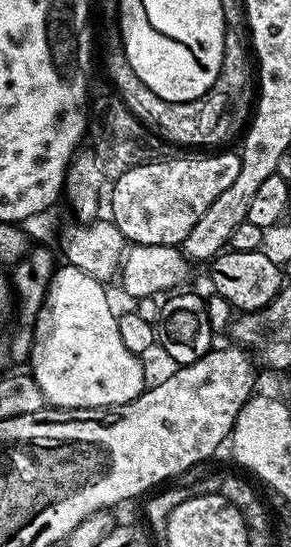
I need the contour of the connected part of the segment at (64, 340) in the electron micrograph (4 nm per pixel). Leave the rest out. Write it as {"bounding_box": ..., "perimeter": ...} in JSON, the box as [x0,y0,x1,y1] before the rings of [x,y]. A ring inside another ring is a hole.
{"bounding_box":[27,263,147,409],"perimeter":[[[68,263],[54,272],[53,281],[45,296],[37,321],[33,324],[33,346],[27,358],[28,372],[39,383],[46,402],[54,409],[102,409],[112,405],[131,403],[147,388],[145,365],[140,356],[127,351],[123,339],[119,339],[118,314],[105,294],[106,286],[91,279],[87,271]]]}

